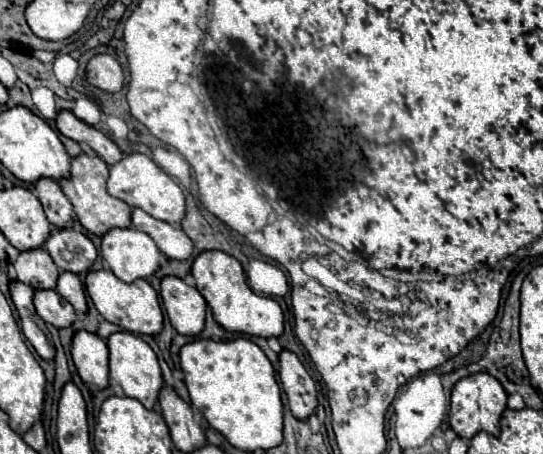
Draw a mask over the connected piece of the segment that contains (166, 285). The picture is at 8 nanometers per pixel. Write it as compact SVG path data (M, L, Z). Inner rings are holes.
M165 276L161 282L161 298L171 326L183 336L197 336L205 326L207 302L197 288L179 278Z

